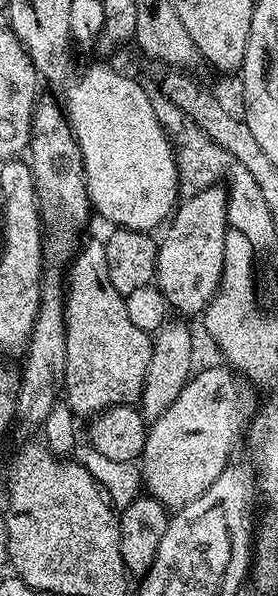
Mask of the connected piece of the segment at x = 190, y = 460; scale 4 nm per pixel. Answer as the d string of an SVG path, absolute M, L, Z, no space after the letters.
M219 366L208 367L205 371L197 370L182 389L182 393L178 393L174 405L170 405L170 409L166 409L166 413L162 413L157 419L151 420L148 427L144 451L138 460L142 487L153 499L169 509L179 509L190 505L194 497L198 497L206 489L210 489L214 481L218 481L218 477L230 465L236 441L239 437L241 440L257 410L257 392L231 367Z

